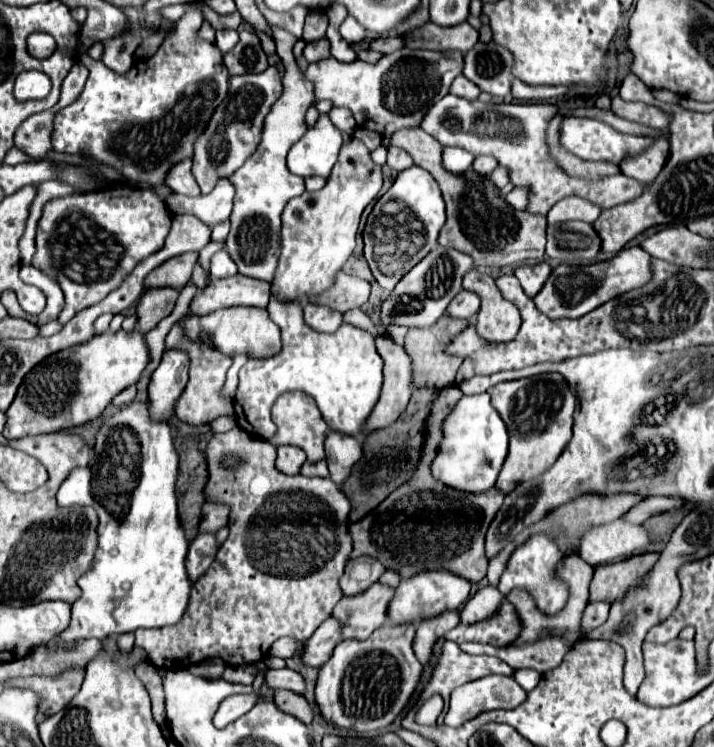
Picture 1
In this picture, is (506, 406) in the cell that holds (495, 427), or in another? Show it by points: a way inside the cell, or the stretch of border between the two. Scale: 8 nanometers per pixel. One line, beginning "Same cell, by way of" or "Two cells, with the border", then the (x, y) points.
Two cells, with the border (488, 392), (492, 398), (492, 405), (499, 413), (499, 416), (505, 421), (509, 433), (508, 454), (495, 486)

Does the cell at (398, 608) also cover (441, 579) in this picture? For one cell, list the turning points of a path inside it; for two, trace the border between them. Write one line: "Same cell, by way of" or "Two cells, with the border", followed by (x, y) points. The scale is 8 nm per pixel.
Same cell, by way of (425, 577)

